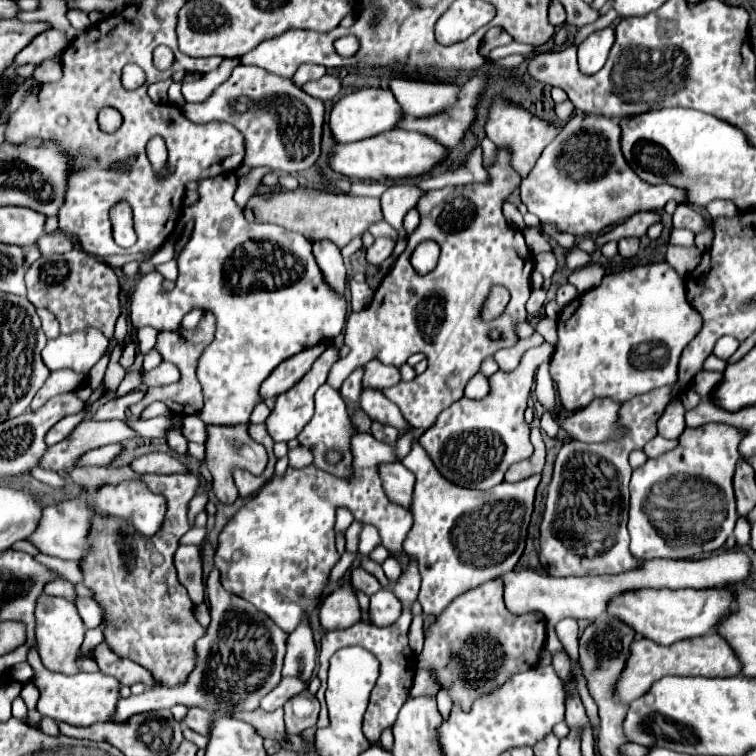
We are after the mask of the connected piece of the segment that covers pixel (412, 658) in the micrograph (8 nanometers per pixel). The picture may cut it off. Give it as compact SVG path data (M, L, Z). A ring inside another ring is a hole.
M408 555L408 567L404 569L404 573L398 577L398 581L394 583L392 591L400 597L402 603L402 615L388 627L376 627L376 625L368 625L358 621L356 625L342 629L342 631L330 631L324 635L322 639L322 647L320 647L320 669L318 669L318 677L322 681L320 691L316 693L318 701L322 703L322 711L320 711L320 719L316 723L318 729L328 725L328 711L326 711L326 703L324 703L324 691L326 691L326 677L328 677L328 661L330 657L340 649L340 647L350 647L350 645L360 645L364 649L368 649L378 661L380 661L380 677L378 677L378 691L370 693L370 701L368 701L368 709L366 709L366 721L368 721L368 741L376 743L380 739L380 733L384 729L388 729L396 717L400 707L410 699L410 687L414 681L414 673L416 673L416 663L418 657L412 653L410 645L408 645L408 627L412 623L412 605L418 597L418 589L420 589L420 573L416 569L416 559Z

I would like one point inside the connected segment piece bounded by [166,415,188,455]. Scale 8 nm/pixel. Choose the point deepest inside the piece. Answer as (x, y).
(176, 440)

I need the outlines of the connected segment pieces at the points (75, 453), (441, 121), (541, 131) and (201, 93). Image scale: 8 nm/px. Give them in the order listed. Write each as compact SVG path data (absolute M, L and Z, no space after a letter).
M82 421L64 441L48 447L48 453L40 459L40 467L50 471L68 471L86 451L120 443L130 437L136 437L136 431L132 431L124 421Z
M472 77L468 79L464 85L460 85L458 91L458 99L454 105L450 105L448 109L428 115L428 117L412 117L406 115L400 119L400 129L406 131L418 131L424 133L432 139L436 139L440 145L444 147L456 147L462 137L464 131L470 127L470 123L474 121L474 107L476 107L476 99L480 95L480 91L486 85L486 77Z
M496 97L494 103L490 105L488 109L488 119L486 119L486 125L484 125L484 131L486 131L486 137L492 139L494 143L500 143L500 145L508 145L512 149L512 165L514 169L526 177L528 169L534 167L536 159L540 157L540 153L544 151L544 147L554 139L554 135L558 133L558 127L554 123L548 123L536 115L532 115L530 111L526 111L524 107L520 105L514 105L514 103L506 103L502 97Z
M224 59L218 69L214 69L212 73L202 75L198 81L182 83L182 95L184 95L184 99L188 103L200 103L200 101L204 101L220 83L224 83L230 77L232 69L238 63L240 63L238 59Z

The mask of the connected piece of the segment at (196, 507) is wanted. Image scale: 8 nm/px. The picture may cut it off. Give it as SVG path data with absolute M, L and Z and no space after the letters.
M198 493L198 497L194 497L190 501L190 509L188 509L188 521L190 521L190 527L194 527L194 519L200 511L204 511L204 505L208 501L208 495L206 493Z

